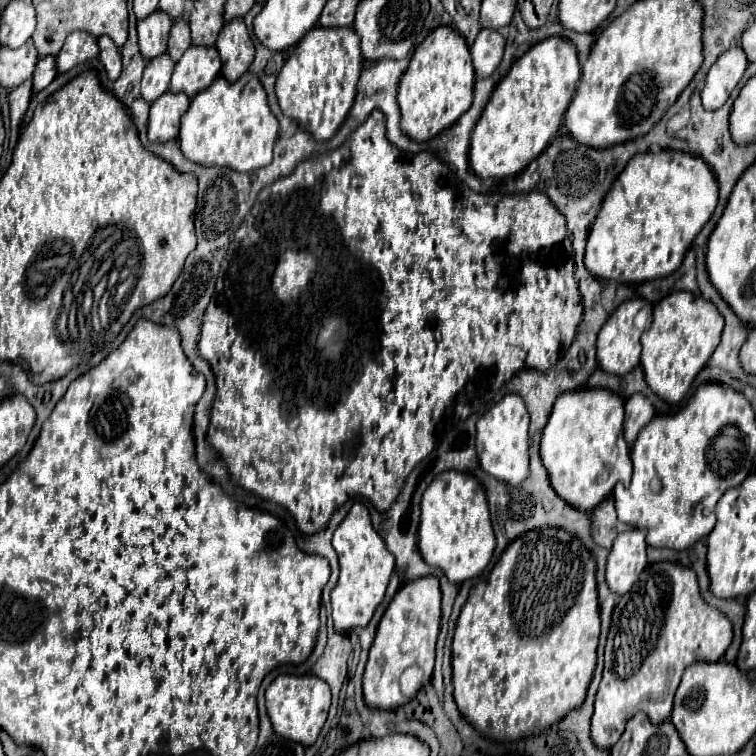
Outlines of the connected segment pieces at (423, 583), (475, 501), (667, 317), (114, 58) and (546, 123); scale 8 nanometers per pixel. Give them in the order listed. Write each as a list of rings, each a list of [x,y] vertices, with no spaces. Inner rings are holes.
[[[420,577],[416,581],[404,583],[398,593],[394,595],[394,599],[390,601],[378,631],[376,631],[376,639],[370,647],[370,657],[364,669],[364,701],[372,707],[372,709],[396,709],[400,705],[406,703],[406,697],[400,693],[400,675],[406,667],[410,665],[418,665],[424,669],[424,677],[426,677],[426,663],[424,663],[424,647],[436,647],[436,637],[438,637],[438,629],[440,629],[440,583],[436,577]]]
[[[462,471],[440,473],[422,497],[422,515],[418,527],[418,551],[428,565],[440,567],[450,583],[462,583],[476,577],[492,559],[496,537],[486,505],[486,493],[480,481]]]
[[[674,291],[654,307],[650,329],[642,335],[642,369],[644,379],[654,395],[666,403],[680,403],[688,393],[694,377],[708,363],[718,347],[722,333],[722,315],[710,301],[700,295]]]
[[[106,35],[98,37],[98,47],[100,47],[100,61],[106,67],[108,79],[116,81],[120,77],[120,71],[122,71],[122,55],[120,55],[118,47]]]
[[[548,37],[530,47],[496,85],[472,131],[468,153],[472,173],[480,179],[504,179],[522,173],[558,133],[578,79],[580,65],[572,41]]]

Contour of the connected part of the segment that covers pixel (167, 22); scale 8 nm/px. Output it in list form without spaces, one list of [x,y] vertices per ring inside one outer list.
[[[154,11],[146,19],[138,21],[138,47],[146,61],[166,51],[170,29],[172,29],[172,19],[162,11]]]

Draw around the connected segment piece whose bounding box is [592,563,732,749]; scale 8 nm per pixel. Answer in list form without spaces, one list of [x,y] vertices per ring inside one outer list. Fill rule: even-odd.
[[[678,563],[648,565],[614,607],[604,677],[592,715],[594,745],[610,749],[624,733],[628,719],[638,711],[648,711],[654,725],[670,719],[674,693],[686,667],[694,661],[720,661],[730,643],[732,623],[702,599],[692,569]]]

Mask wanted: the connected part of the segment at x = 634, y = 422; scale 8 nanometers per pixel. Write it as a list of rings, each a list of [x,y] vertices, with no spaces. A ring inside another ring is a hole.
[[[636,393],[636,395],[632,395],[632,397],[626,399],[624,437],[626,437],[628,445],[632,445],[636,441],[640,429],[644,425],[648,425],[652,417],[654,417],[654,407],[650,405],[650,401],[642,393]]]

